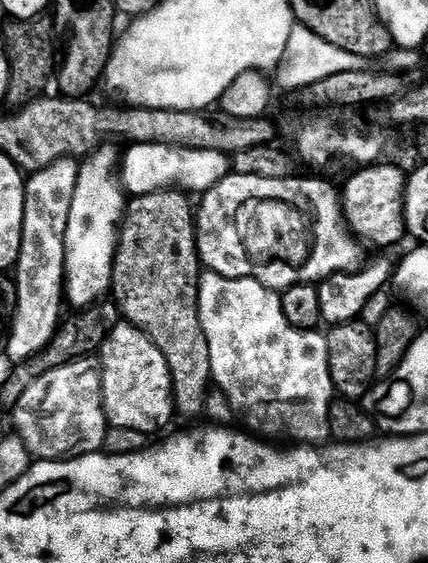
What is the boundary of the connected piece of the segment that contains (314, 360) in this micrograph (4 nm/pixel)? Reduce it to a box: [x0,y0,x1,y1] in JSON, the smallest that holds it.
[196,272,334,444]

